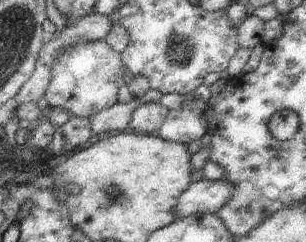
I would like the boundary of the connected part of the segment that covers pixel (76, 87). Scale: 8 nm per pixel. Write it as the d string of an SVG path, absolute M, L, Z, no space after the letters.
M105 39L83 41L71 45L55 61L50 87L45 100L50 107L67 110L78 118L90 119L96 113L119 103L117 95L123 84L128 84L129 75L122 54L118 53Z

